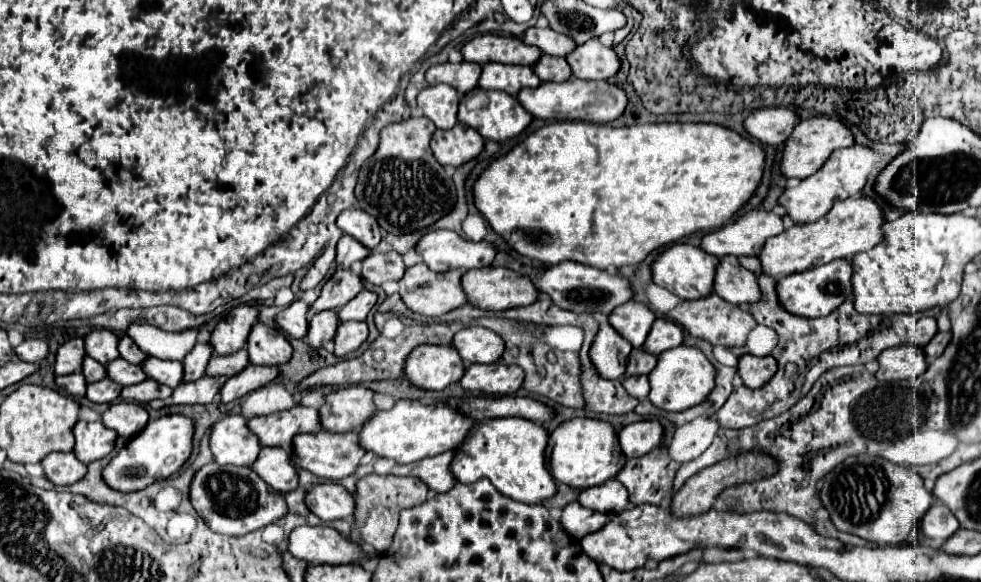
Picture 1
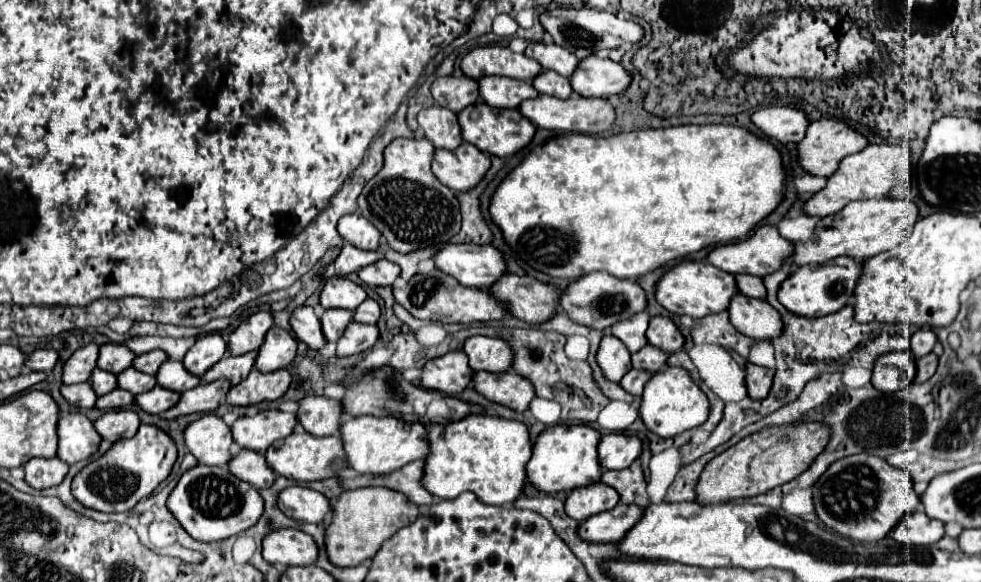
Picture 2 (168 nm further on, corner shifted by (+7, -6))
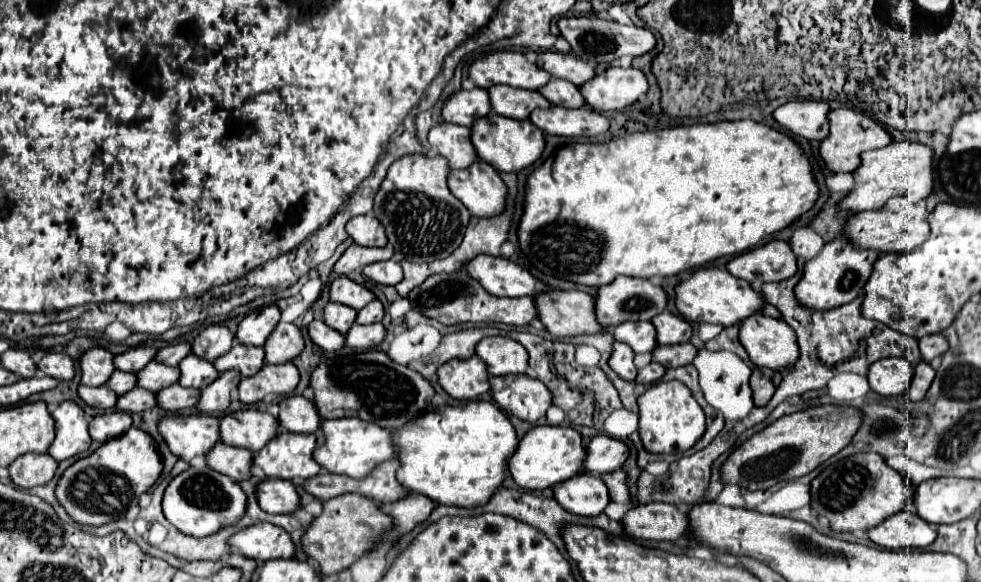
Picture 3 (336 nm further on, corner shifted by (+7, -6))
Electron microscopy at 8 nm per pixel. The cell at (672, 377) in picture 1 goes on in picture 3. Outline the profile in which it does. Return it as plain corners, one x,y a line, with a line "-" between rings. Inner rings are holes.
659,382
637,400
639,406
639,436
651,454
681,454
687,452
705,432
705,414
693,394
681,382

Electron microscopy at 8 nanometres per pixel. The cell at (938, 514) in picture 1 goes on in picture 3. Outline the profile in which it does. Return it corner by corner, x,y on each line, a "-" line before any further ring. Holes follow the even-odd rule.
903,510
867,530
867,536
885,550
927,548
935,540
935,526
921,520
917,514

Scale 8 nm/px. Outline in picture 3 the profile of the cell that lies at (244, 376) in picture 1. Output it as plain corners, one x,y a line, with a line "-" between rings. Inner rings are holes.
293,362
285,364
265,364
259,374
243,378
239,384
239,400
245,404
255,404
267,394
287,396
295,390
299,382
299,372

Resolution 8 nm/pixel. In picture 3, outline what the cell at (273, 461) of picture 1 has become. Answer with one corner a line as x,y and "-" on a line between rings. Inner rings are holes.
217,442
205,456
205,462
211,470
217,470
235,482
251,476
251,452
245,448
227,446
223,442

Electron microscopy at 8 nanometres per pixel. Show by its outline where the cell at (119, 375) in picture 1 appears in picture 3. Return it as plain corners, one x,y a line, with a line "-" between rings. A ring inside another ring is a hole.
149,362
145,370
137,372
137,386
147,388
151,392
159,392
179,380
179,368
167,366
161,362

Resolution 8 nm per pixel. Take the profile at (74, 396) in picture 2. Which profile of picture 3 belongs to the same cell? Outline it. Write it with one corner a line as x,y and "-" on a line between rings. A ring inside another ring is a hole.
81,384
79,396
85,400
85,404
89,404
91,408
99,408
99,410
109,410
109,408
115,408
115,404
117,404
117,394
107,386
89,388
89,386

